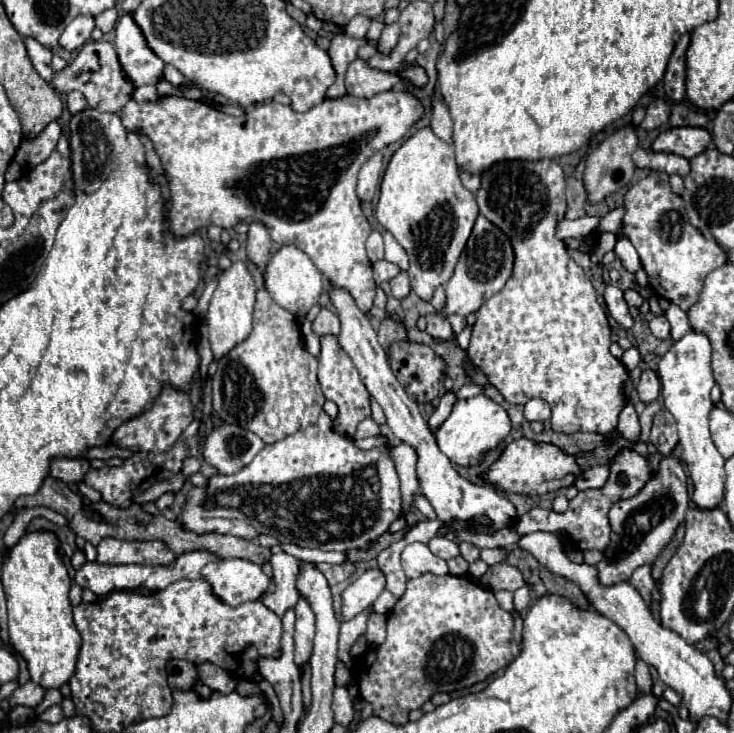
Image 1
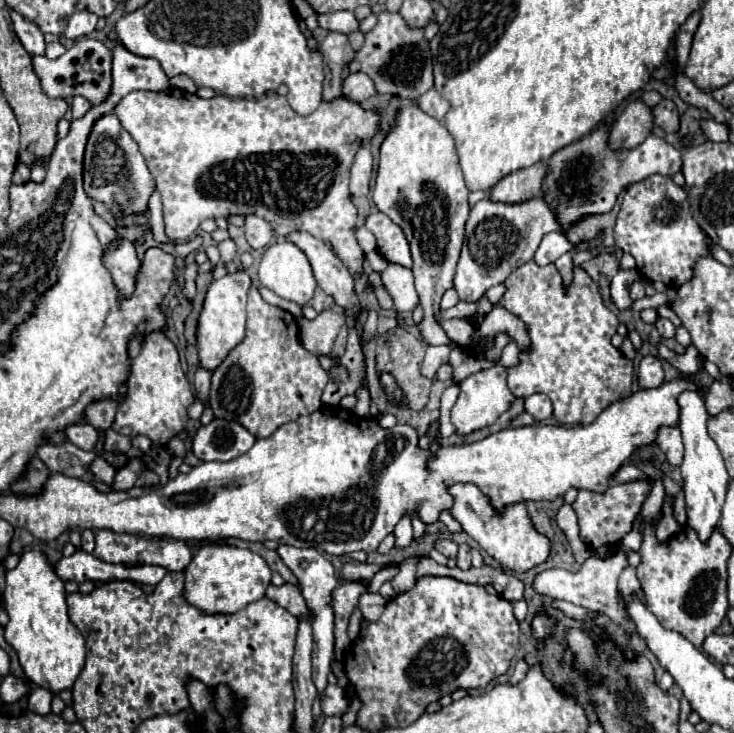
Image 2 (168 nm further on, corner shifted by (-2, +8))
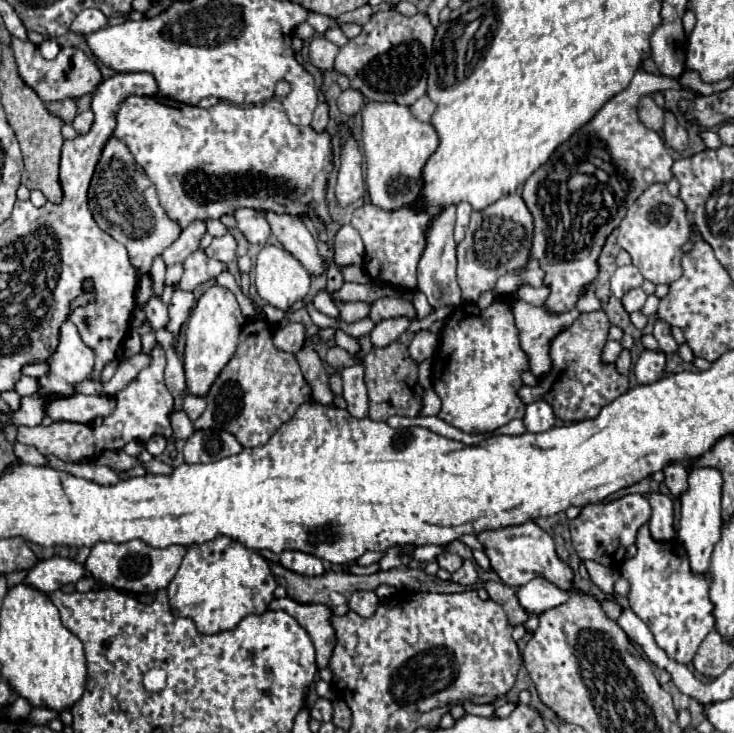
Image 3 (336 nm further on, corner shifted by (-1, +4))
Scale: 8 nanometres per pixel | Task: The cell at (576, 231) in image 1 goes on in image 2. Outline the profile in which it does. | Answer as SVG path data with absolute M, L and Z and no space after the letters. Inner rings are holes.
M488 198L474 204L466 222L466 238L454 276L454 288L460 300L476 302L488 288L502 284L516 268L534 256L542 236L558 228L560 222L554 210L542 198L512 206L496 204Z

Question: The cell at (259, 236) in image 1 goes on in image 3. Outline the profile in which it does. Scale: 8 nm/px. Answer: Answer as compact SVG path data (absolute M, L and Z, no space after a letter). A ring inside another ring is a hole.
M239 208L235 210L235 220L237 220L237 228L245 234L245 238L251 244L265 244L271 228L265 220L265 212L261 210L251 210L251 208Z

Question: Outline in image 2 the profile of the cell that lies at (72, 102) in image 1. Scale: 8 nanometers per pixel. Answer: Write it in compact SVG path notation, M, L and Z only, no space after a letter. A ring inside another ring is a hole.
M74 96L74 100L72 100L72 116L74 118L84 116L90 108L92 108L92 104L88 104L88 100L84 96Z

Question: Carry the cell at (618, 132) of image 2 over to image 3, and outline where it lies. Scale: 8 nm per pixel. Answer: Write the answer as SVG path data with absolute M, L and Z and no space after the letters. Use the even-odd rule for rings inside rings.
M643 96L641 98L641 102L639 102L639 118L647 128L659 132L663 128L663 114L665 114L665 110L655 104L653 96Z

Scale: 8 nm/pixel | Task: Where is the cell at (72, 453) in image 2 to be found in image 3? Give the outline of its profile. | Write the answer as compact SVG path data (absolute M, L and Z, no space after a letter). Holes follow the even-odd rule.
M13 442L13 452L15 452L15 456L17 456L21 462L25 462L25 464L33 464L33 466L47 464L47 462L45 462L45 456L39 454L39 452L37 452L35 448L31 448L31 446Z

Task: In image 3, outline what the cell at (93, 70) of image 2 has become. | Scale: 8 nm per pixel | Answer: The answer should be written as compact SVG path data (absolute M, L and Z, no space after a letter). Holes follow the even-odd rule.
M11 36L11 50L17 62L19 76L23 82L35 90L35 94L43 102L55 102L55 100L65 100L65 98L79 98L87 92L93 92L99 82L101 82L101 72L99 68L87 58L83 50L77 48L61 48L59 56L53 60L45 60L39 52L39 48L27 40L19 40Z

